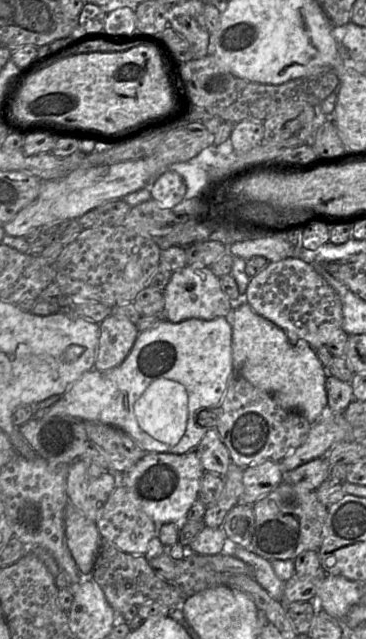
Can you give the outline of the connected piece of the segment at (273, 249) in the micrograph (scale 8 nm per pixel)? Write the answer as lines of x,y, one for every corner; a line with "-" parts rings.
286,234
263,235
255,239
236,242
228,247
233,257
248,260
254,256
265,257
269,262
276,262
286,258
299,258
309,264
315,260
314,250
294,246
287,240

